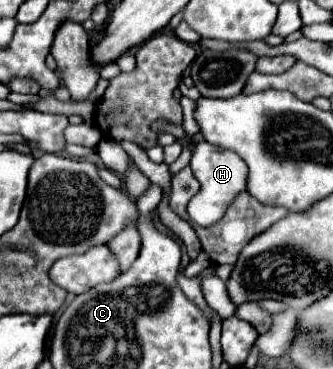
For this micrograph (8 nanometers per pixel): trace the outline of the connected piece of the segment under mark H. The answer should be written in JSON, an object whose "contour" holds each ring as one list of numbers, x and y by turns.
{"contour":[[197,141,193,145,193,151,191,151,191,161,189,161,189,167,193,171,193,175,197,177,197,181,201,183,201,189,199,193,189,201,187,205,187,213,189,217,201,225,201,227,209,227,213,223,217,223,225,211,229,209,229,203,233,203,233,199,247,191,247,167,245,167,245,161,235,153,235,151,229,151,229,149,221,149,217,145,211,145,207,141]]}

